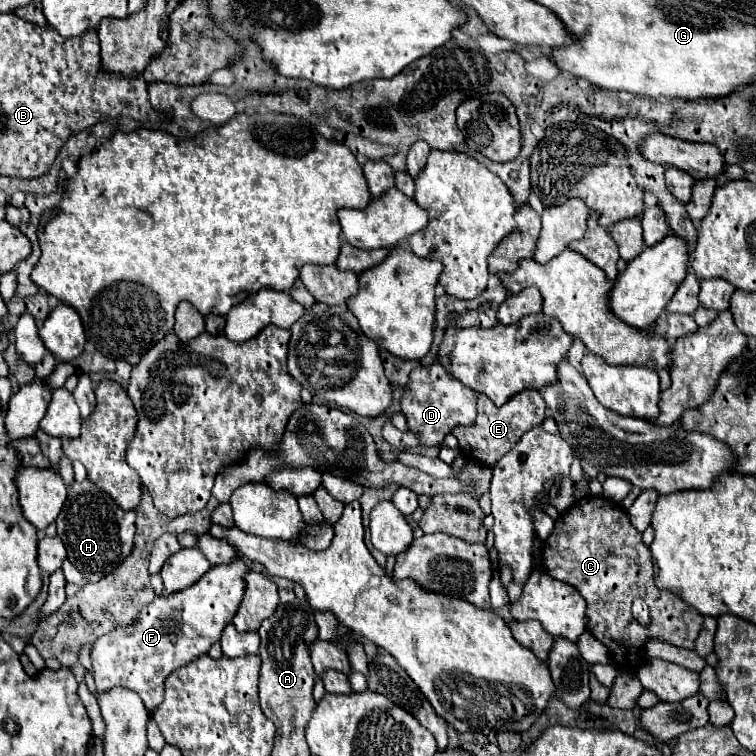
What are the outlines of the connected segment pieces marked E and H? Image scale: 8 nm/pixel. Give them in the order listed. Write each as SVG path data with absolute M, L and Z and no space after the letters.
M522 390L516 394L508 404L504 406L492 406L490 398L478 396L478 418L470 426L456 426L452 432L458 438L460 450L466 460L480 460L488 466L494 466L504 452L508 452L524 432L528 432L532 426L540 426L544 422L544 400L538 390Z
M84 480L74 482L68 488L64 508L56 518L56 530L58 538L64 542L68 550L68 560L80 570L80 574L88 582L98 582L102 576L106 576L118 564L122 564L126 556L132 552L136 532L134 520L134 512L124 512L106 492L102 492L90 480Z

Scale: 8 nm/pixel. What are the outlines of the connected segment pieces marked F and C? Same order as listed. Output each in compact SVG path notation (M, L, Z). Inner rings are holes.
M234 558L234 562L224 566L214 566L200 578L200 582L174 592L156 596L148 606L144 606L132 626L118 626L116 630L94 640L92 648L92 674L96 682L96 692L108 692L114 686L124 686L134 690L148 714L152 714L164 700L166 678L190 664L194 658L206 654L214 642L220 640L224 626L236 614L244 596L244 574L250 566L244 558Z
M584 496L584 498L576 500L564 514L560 514L552 534L546 538L546 544L542 550L542 566L548 576L568 582L582 594L582 598L586 600L586 608L588 608L586 610L588 632L608 648L610 660L616 666L616 670L630 672L630 670L636 670L642 664L646 664L646 660L640 656L644 656L644 646L652 638L662 640L672 646L678 646L678 648L694 650L694 640L698 638L698 634L702 630L704 618L698 614L696 608L688 606L678 596L656 588L650 550L648 550L648 546L644 546L642 534L636 532L634 526L630 524L626 510L622 506L618 506L616 502L612 502L604 496ZM634 598L642 598L650 606L650 624L648 626L640 626L636 622L636 618L632 616L632 600Z

